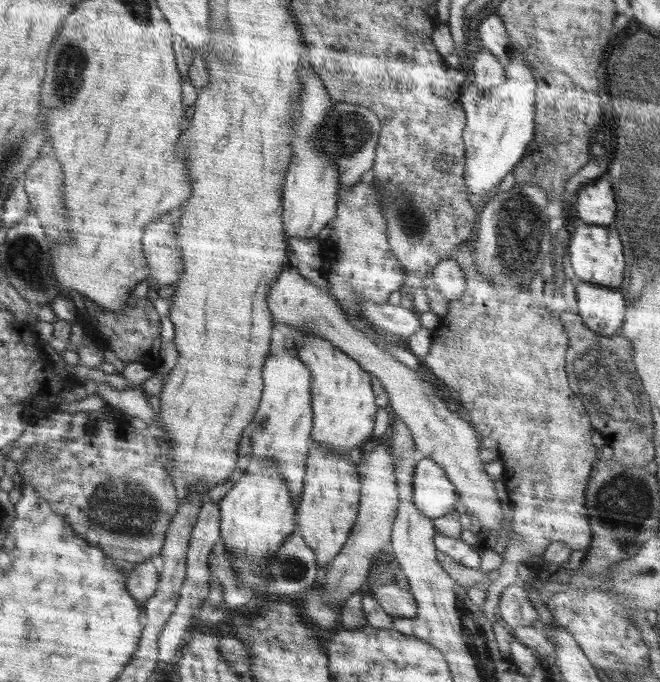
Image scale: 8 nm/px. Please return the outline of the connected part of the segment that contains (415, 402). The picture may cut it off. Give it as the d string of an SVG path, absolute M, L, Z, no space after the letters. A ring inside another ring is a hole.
M289 263L269 284L267 305L274 323L282 322L301 328L303 332L316 334L338 347L366 371L374 381L382 383L389 396L388 410L398 417L411 432L415 442L415 461L429 458L437 462L447 474L450 482L459 493L458 502L462 502L467 512L473 516L476 529L483 529L492 535L499 535L504 522L504 507L500 504L494 483L484 470L478 457L480 436L467 417L452 412L437 394L435 384L425 380L416 370L400 363L388 351L378 347L362 331L350 324L345 312L336 300L306 280L294 263Z

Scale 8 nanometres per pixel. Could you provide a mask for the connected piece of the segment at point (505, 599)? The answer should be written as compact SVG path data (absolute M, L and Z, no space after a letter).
M522 583L509 586L500 595L497 605L498 617L506 621L512 628L518 626L534 626L539 616L530 602Z

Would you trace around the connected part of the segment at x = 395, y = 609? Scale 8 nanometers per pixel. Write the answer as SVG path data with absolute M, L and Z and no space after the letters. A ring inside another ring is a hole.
M395 583L378 585L376 589L368 591L378 605L391 617L414 617L417 613L417 604L410 592L400 589Z

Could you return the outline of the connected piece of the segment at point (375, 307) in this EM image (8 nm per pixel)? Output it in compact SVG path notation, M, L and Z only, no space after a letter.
M366 299L359 302L359 307L363 316L367 316L367 320L373 326L403 339L423 328L420 324L419 313L414 309L390 303L378 304Z

